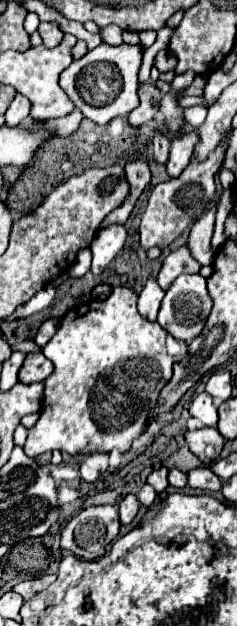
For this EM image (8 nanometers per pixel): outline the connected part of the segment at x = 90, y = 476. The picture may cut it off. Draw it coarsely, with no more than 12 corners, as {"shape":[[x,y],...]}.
{"shape":[[107,454],[81,462],[81,478],[95,482],[107,470]]}

